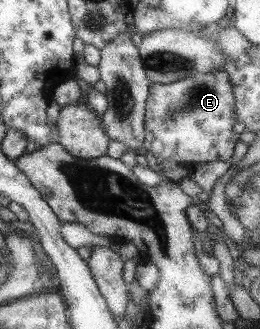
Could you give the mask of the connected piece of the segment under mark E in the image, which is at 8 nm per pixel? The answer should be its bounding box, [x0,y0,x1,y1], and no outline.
[144,68,235,168]

